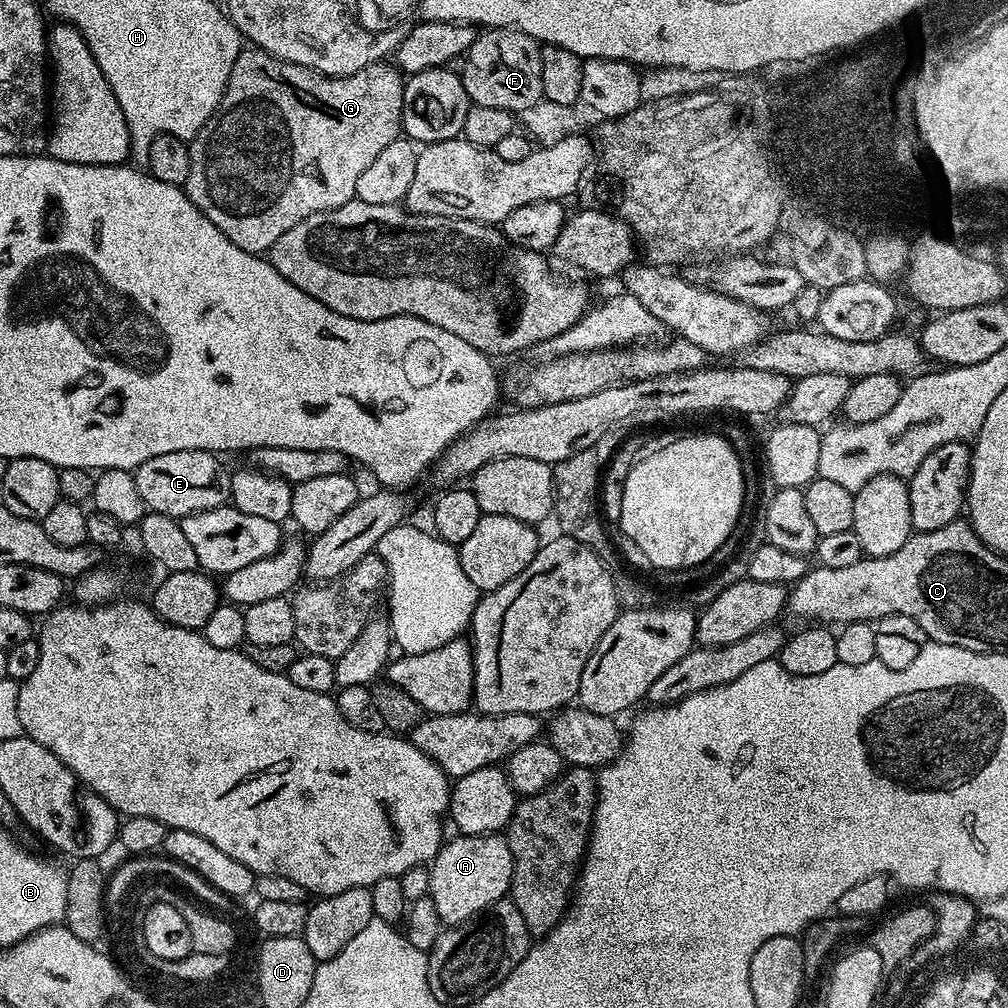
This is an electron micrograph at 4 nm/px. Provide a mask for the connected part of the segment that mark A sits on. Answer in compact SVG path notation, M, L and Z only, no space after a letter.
M503 835L465 836L449 839L431 860L428 896L434 902L441 921L451 926L477 916L494 902L505 899L512 887L512 855Z

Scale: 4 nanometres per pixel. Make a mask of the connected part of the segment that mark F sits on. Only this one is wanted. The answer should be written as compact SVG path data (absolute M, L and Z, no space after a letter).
M511 26L481 31L467 52L466 72L462 77L469 101L478 107L498 107L524 114L544 95L540 49L533 36Z

